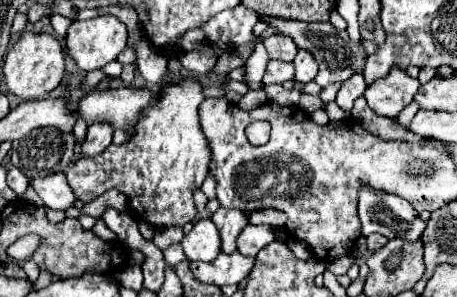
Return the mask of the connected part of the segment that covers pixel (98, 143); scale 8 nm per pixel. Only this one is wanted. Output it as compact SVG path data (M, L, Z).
M93 123L87 131L85 141L81 143L81 157L95 157L111 143L113 129L107 123Z

